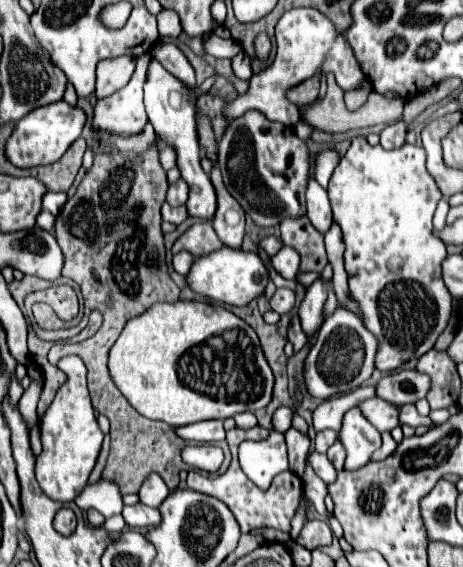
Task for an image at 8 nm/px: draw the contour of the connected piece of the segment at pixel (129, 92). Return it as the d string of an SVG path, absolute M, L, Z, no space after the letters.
M148 52L138 56L132 80L112 96L98 100L94 106L94 126L98 130L108 128L120 134L134 134L144 128L146 112L142 104L142 84L150 58L152 56Z

